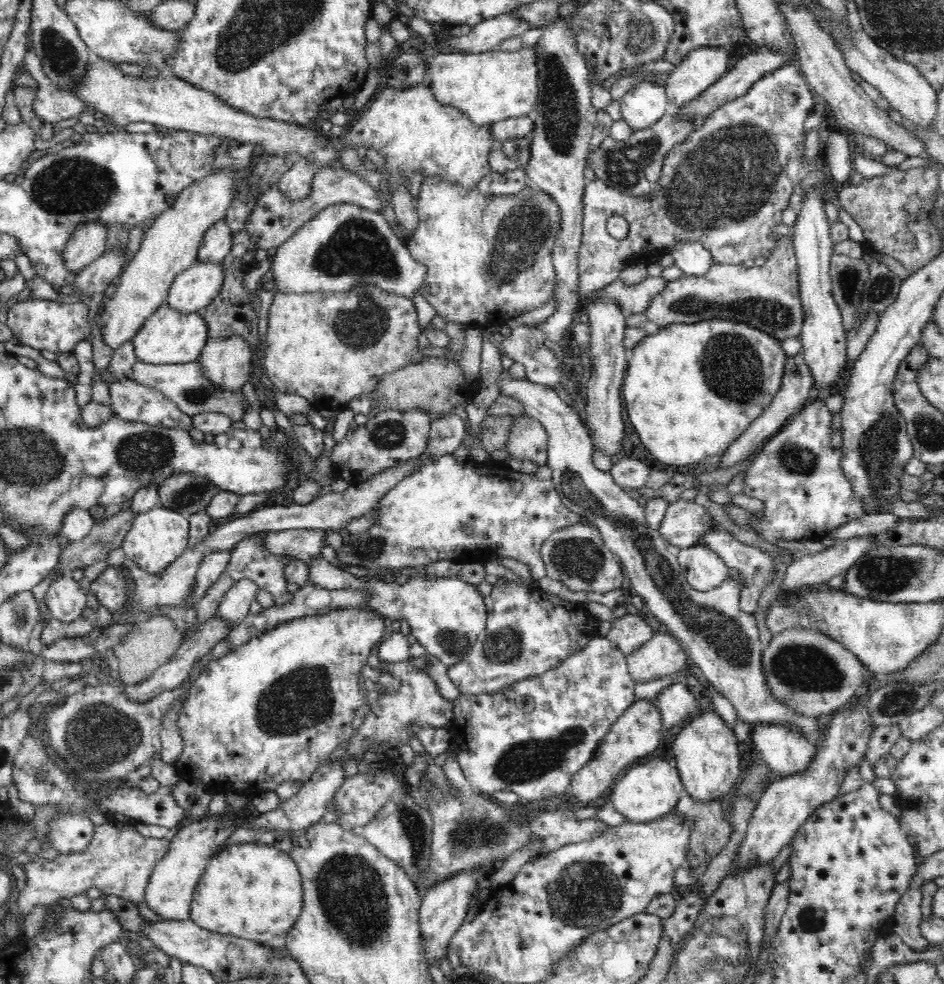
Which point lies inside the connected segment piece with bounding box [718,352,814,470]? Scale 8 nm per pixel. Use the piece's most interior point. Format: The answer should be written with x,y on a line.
797,383

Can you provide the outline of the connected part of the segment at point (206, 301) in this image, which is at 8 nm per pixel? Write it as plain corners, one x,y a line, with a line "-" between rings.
194,263
176,275
165,304
180,314
202,314
220,294
223,280
224,269
219,263

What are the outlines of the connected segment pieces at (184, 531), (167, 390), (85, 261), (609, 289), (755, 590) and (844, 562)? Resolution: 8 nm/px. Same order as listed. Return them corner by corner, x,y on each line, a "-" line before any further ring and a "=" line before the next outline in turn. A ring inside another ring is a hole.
160,506
148,510
144,514
138,514
130,531
126,534
122,545
125,558
136,562
138,566
156,574
167,569
179,556
184,554
189,542
189,518
=
137,361
133,364
128,377
132,381
141,383
147,387
156,387
164,397
171,399
173,403
179,406
179,409
188,416
196,416
202,412
218,412
225,414
233,421
242,420
246,414
246,404
242,391
239,393
230,393
218,389
216,385
206,379
202,373
200,363
187,362
184,364
146,364
144,361
=
85,223
80,225
72,234
69,235
68,244
64,246
64,270
69,274
78,274
92,262
106,253
107,227
101,223
=
646,277
638,284
626,286
622,279
618,278
603,288
602,294
608,299
614,299
624,314
638,314
647,310
652,298
660,292
662,286
666,286
666,283
662,277
=
719,530
710,532
710,534
706,534
700,542
704,542
710,550
717,552
729,569
736,569
738,574
742,575
744,586
740,592
740,611
749,615
755,613
761,597
762,588
772,585
772,582
774,582
776,578
777,556
772,556
760,548
738,542
738,540
735,540
733,536
725,530
722,532
719,532
=
866,537
854,538
854,540
840,541
831,547
827,547
822,552
806,555
799,559
794,559
787,567
785,575
779,587
782,590
795,590
798,586
809,586
812,584
819,585
820,582
826,582
830,578
838,575
844,575
866,550
872,547
872,543

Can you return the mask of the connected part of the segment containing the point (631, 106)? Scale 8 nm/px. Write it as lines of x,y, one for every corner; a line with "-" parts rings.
637,83
620,100
622,120
633,131
640,131
654,126
673,109
667,97
664,85
659,83

